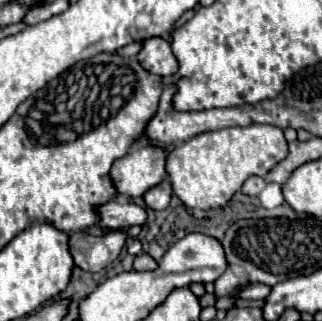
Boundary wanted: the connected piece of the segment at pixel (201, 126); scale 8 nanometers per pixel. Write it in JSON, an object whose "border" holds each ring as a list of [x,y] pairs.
{"border":[[[169,85],[165,87],[163,95],[161,95],[161,103],[159,103],[159,111],[157,115],[149,121],[145,137],[157,139],[161,143],[169,143],[169,145],[179,145],[199,133],[207,133],[207,131],[217,131],[217,129],[225,129],[225,127],[247,127],[253,123],[273,123],[273,117],[253,105],[243,105],[243,107],[227,107],[227,109],[203,109],[203,111],[175,111],[173,107],[173,95],[175,95],[175,87]]]}

